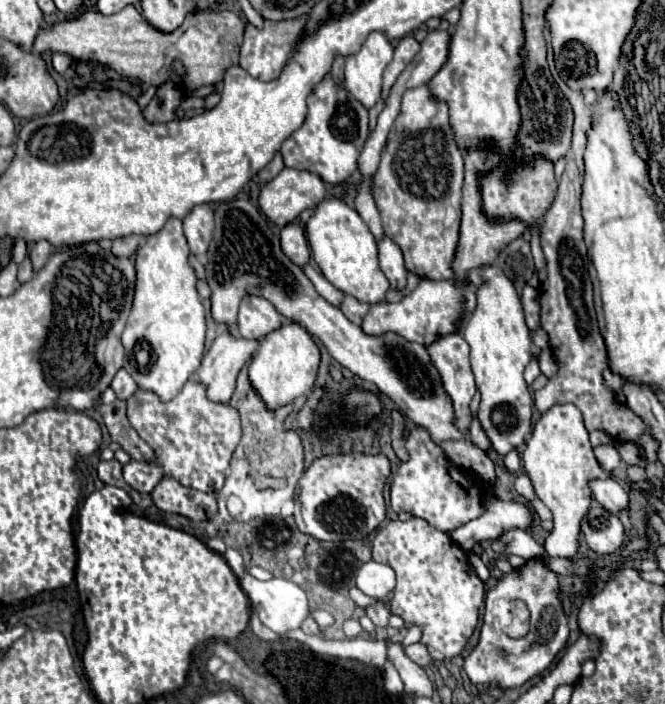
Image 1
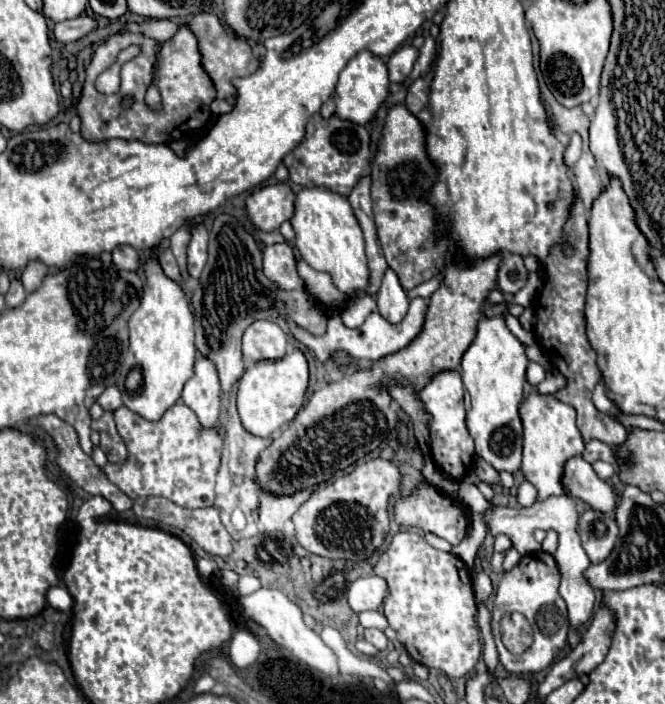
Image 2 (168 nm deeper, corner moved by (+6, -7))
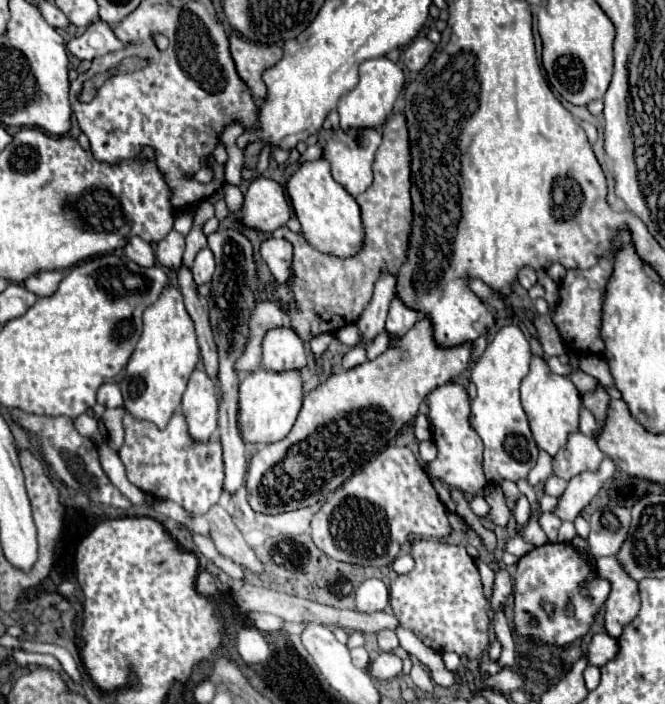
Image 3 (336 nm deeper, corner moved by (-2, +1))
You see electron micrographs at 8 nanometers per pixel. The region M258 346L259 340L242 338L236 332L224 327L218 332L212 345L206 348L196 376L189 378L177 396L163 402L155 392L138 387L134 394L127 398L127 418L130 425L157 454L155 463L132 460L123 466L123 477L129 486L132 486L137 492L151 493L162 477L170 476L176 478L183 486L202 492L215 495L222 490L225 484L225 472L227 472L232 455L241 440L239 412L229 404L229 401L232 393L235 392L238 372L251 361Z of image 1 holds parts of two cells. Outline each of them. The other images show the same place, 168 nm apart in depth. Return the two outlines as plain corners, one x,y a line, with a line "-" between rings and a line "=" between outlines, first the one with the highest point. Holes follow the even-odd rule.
225,327
218,332
212,345
206,348
202,363
200,363
196,373
200,382
206,385
207,396
211,402
229,403
232,393
235,392
238,372
251,361
258,346
259,340
242,338
236,332
227,330
=
190,377
180,393
163,402
155,392
140,387
127,398
127,418
140,438
156,451
155,463
132,460
122,468
124,480
137,492
151,493
162,477
174,477
183,486
202,492
218,494
225,484
225,472
229,468
232,455
241,440
241,419
239,412
229,403
211,402
207,396
206,385
195,377

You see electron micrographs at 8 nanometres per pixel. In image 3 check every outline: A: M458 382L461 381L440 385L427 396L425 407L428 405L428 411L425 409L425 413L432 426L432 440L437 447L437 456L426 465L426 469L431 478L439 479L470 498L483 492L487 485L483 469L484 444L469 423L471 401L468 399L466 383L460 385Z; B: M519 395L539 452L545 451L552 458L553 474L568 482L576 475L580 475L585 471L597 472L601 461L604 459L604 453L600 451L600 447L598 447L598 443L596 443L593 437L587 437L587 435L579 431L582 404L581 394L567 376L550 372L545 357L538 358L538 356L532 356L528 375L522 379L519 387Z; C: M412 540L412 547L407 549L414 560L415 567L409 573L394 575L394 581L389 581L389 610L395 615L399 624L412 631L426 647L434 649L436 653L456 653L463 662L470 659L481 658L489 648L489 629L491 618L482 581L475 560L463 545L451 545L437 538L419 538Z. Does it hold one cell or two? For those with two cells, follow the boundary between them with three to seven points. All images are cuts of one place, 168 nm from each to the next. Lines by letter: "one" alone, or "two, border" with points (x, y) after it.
A: one
B: two, border (578, 431), (572, 432), (567, 437), (565, 445), (552, 458)
C: one

